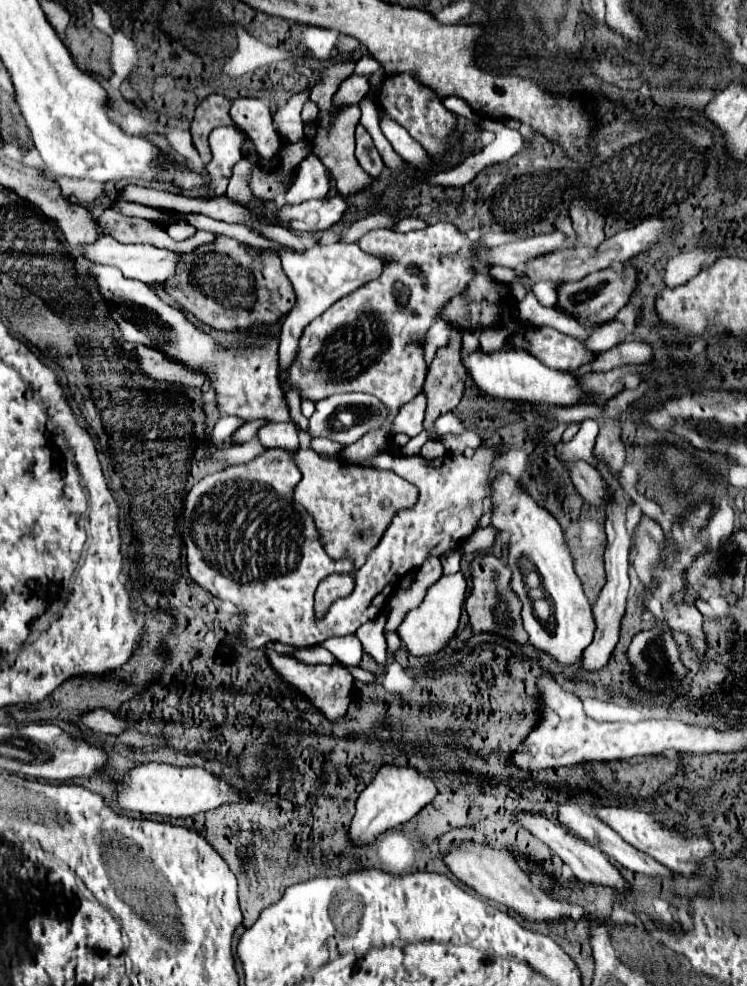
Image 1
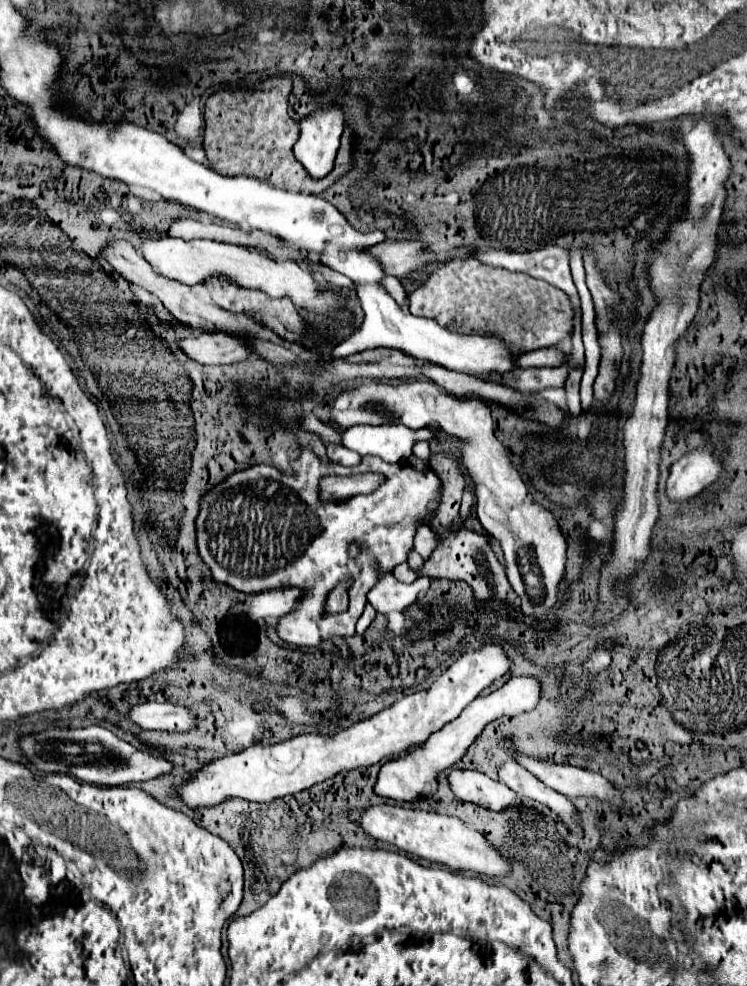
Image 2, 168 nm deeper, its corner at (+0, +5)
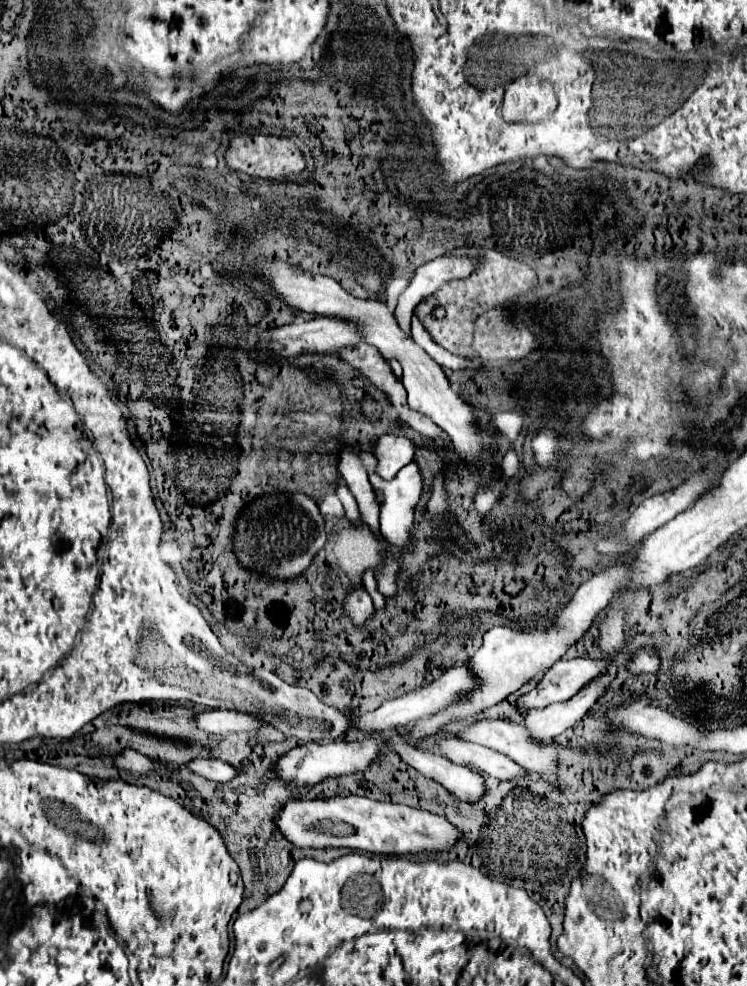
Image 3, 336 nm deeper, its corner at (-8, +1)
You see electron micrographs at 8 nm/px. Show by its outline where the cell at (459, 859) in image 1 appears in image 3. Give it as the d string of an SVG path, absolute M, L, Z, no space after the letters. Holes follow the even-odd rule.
M366 797L292 799L274 817L276 829L296 847L352 847L372 853L420 853L442 851L458 839L458 829L428 811L372 801Z

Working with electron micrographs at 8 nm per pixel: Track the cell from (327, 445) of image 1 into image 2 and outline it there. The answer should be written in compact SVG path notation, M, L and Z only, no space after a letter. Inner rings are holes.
M354 425L342 431L342 445L360 455L376 455L388 463L408 461L416 441L434 439L434 429L418 431L402 425Z

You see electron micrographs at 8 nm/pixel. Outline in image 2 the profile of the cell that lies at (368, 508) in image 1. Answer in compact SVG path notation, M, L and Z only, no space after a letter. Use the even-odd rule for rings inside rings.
M364 473L364 475L350 475L350 477L338 477L338 475L326 475L320 481L320 493L322 501L346 501L348 497L354 497L358 493L372 493L372 489L378 489L386 481L382 473Z

